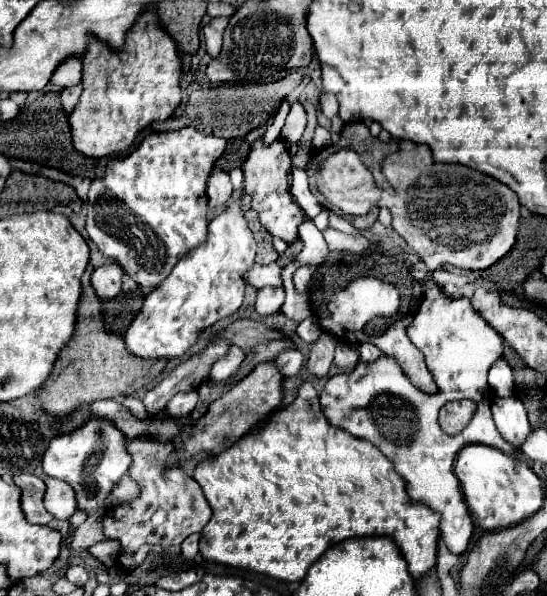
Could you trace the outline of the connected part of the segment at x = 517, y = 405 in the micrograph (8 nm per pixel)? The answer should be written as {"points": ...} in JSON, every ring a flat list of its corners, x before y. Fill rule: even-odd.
{"points":[[495,397,491,411,493,411,493,421,503,439,509,441,509,445,513,445,513,449,519,451,527,435,531,433,523,403,517,397,505,397,505,399]]}

